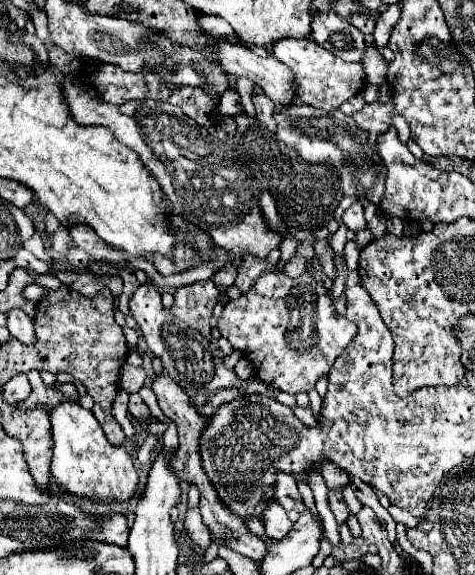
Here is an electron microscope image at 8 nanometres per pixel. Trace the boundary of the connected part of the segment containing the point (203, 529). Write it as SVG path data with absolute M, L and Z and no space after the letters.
M197 505L197 512L186 513L184 528L196 544L203 550L207 550L212 541L208 528L201 520L200 509Z

